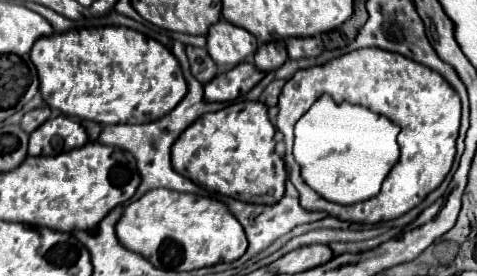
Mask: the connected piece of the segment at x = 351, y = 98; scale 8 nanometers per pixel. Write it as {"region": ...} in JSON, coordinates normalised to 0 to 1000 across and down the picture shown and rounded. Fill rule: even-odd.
{"region":[[[761,174],[761,181],[744,181],[732,196],[719,196],[677,239],[656,239],[644,254],[627,254],[610,290],[602,290],[602,304],[593,312],[593,333],[585,348],[585,413],[581,413],[581,471],[597,493],[597,529],[602,529],[602,558],[597,558],[597,587],[610,609],[610,659],[627,696],[627,725],[631,746],[644,761],[677,761],[690,783],[702,783],[711,797],[727,797],[727,804],[748,804],[748,812],[795,812],[795,804],[811,804],[811,797],[828,797],[836,783],[845,783],[849,768],[866,761],[870,746],[878,746],[891,710],[899,696],[908,696],[941,630],[945,601],[950,601],[950,572],[954,572],[954,507],[958,507],[958,478],[962,478],[962,435],[966,435],[966,370],[958,333],[945,319],[945,304],[937,304],[937,290],[929,290],[929,275],[920,275],[916,261],[904,261],[904,246],[887,246],[887,232],[870,232],[866,217],[853,217],[849,203],[836,203],[828,188],[811,188],[799,174]],[[673,341],[690,341],[702,370],[744,370],[753,384],[774,391],[786,413],[811,420],[820,442],[828,442],[841,478],[836,478],[836,529],[841,529],[841,572],[836,594],[820,616],[820,638],[811,638],[811,652],[803,659],[803,681],[790,710],[765,725],[765,732],[748,732],[736,746],[715,746],[702,732],[681,725],[677,710],[669,710],[656,681],[648,681],[635,645],[631,645],[631,609],[627,594],[618,594],[610,536],[614,536],[614,457],[618,442],[652,391],[652,377],[673,348]]]}

